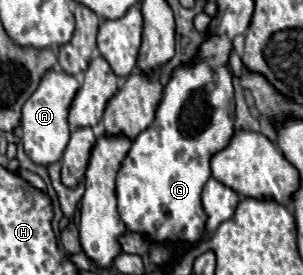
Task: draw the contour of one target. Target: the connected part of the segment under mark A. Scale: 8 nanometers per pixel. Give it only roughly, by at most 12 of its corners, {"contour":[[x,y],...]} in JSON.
{"contour":[[50,70],[22,108],[22,144],[34,164],[62,158],[68,108],[80,84]]}

